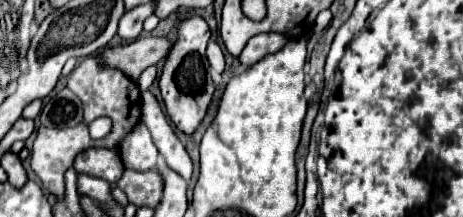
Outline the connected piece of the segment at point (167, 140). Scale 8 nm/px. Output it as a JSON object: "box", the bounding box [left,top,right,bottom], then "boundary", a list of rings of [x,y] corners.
{"box":[142,92,192,178],"boundary":[[[142,92],[142,124],[148,126],[152,140],[160,152],[160,156],[164,158],[164,162],[176,170],[180,176],[190,178],[192,176],[192,160],[184,148],[184,144],[180,142],[180,138],[176,136],[174,128],[168,124],[162,108],[158,108],[160,104],[154,102],[154,94],[150,92]]]}

